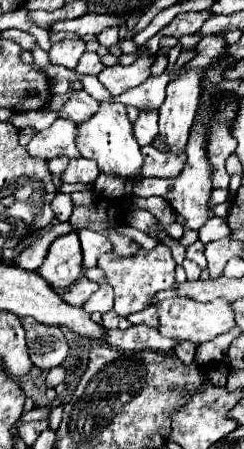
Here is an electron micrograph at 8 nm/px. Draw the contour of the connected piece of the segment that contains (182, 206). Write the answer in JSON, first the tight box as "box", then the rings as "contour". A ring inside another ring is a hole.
{"box":[133,109,211,230],"contour":[[[199,109],[195,122],[193,124],[193,130],[191,130],[191,136],[189,136],[189,142],[187,142],[187,164],[183,168],[183,172],[177,176],[177,178],[143,178],[143,182],[139,186],[133,188],[133,194],[135,196],[151,196],[151,194],[157,194],[161,198],[169,198],[173,210],[177,214],[181,214],[185,218],[185,228],[189,230],[199,230],[207,218],[209,218],[209,196],[211,196],[211,168],[209,168],[208,156],[205,154],[205,144],[207,130],[204,126],[201,126],[201,118],[208,117],[211,109],[203,110]]]}

